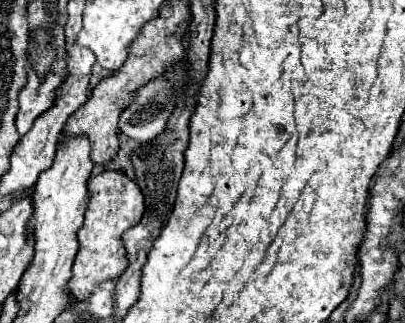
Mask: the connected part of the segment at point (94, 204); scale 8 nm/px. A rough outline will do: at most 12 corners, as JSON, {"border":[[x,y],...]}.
{"border":[[123,172],[89,180],[67,288],[87,300],[125,268],[143,194]]}

